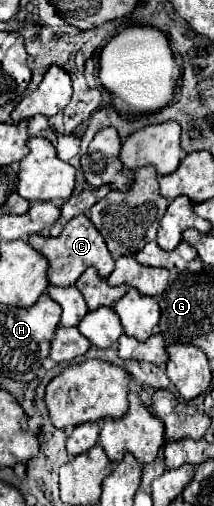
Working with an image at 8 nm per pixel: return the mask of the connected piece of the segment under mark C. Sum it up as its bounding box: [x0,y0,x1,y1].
[28,215,114,287]

